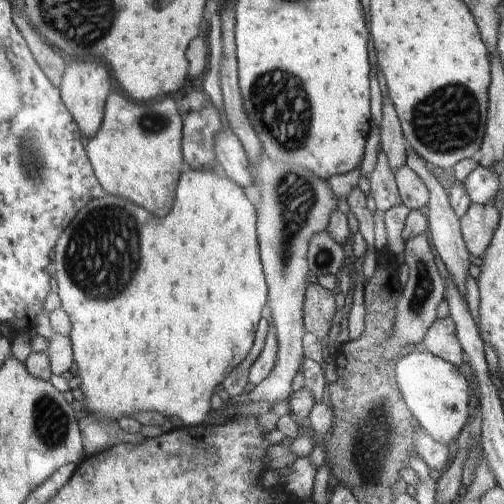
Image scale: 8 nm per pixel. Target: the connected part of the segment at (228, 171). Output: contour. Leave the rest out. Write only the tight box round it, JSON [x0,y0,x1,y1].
[215,128,252,188]

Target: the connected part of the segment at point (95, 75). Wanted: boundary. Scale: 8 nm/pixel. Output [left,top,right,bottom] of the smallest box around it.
[59,62,112,138]

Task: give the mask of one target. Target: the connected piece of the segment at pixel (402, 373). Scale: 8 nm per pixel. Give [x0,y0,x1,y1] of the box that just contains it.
[395,346,471,447]

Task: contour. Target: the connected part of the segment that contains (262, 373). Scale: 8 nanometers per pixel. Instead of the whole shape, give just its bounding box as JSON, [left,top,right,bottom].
[249,306,279,385]

